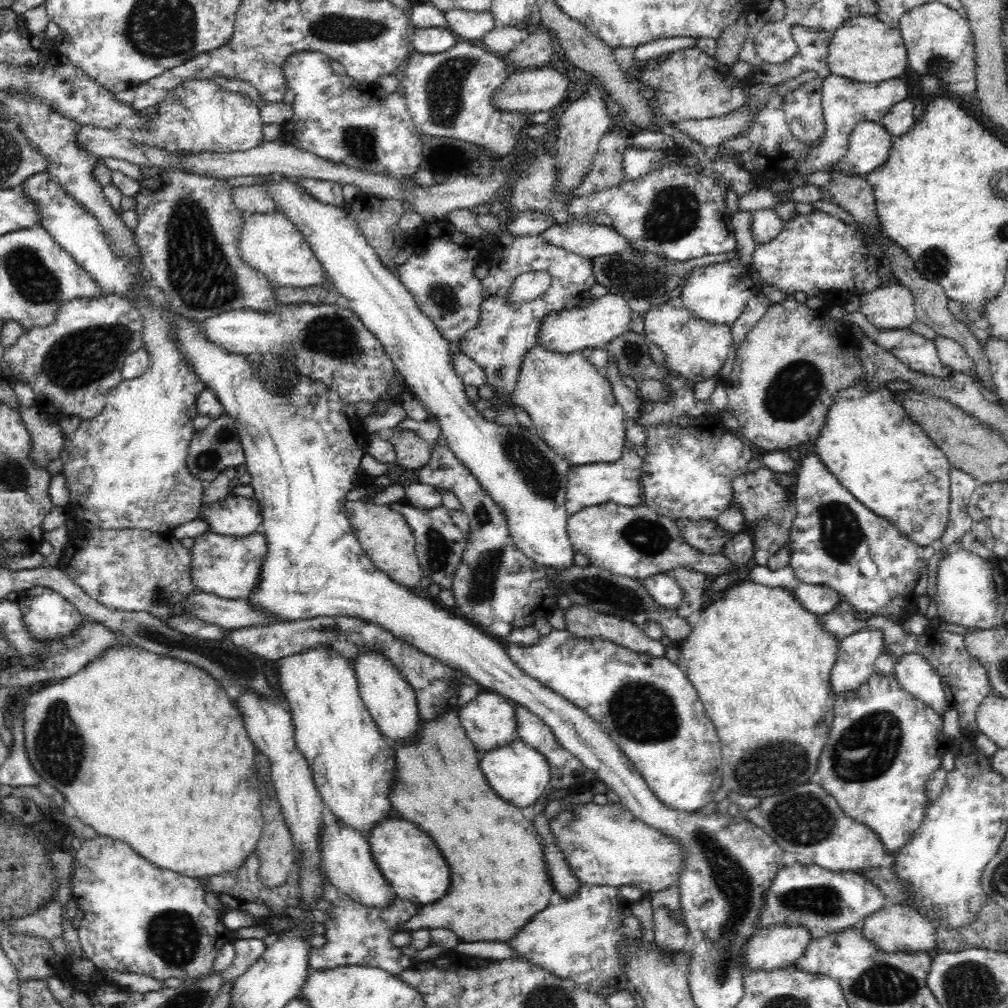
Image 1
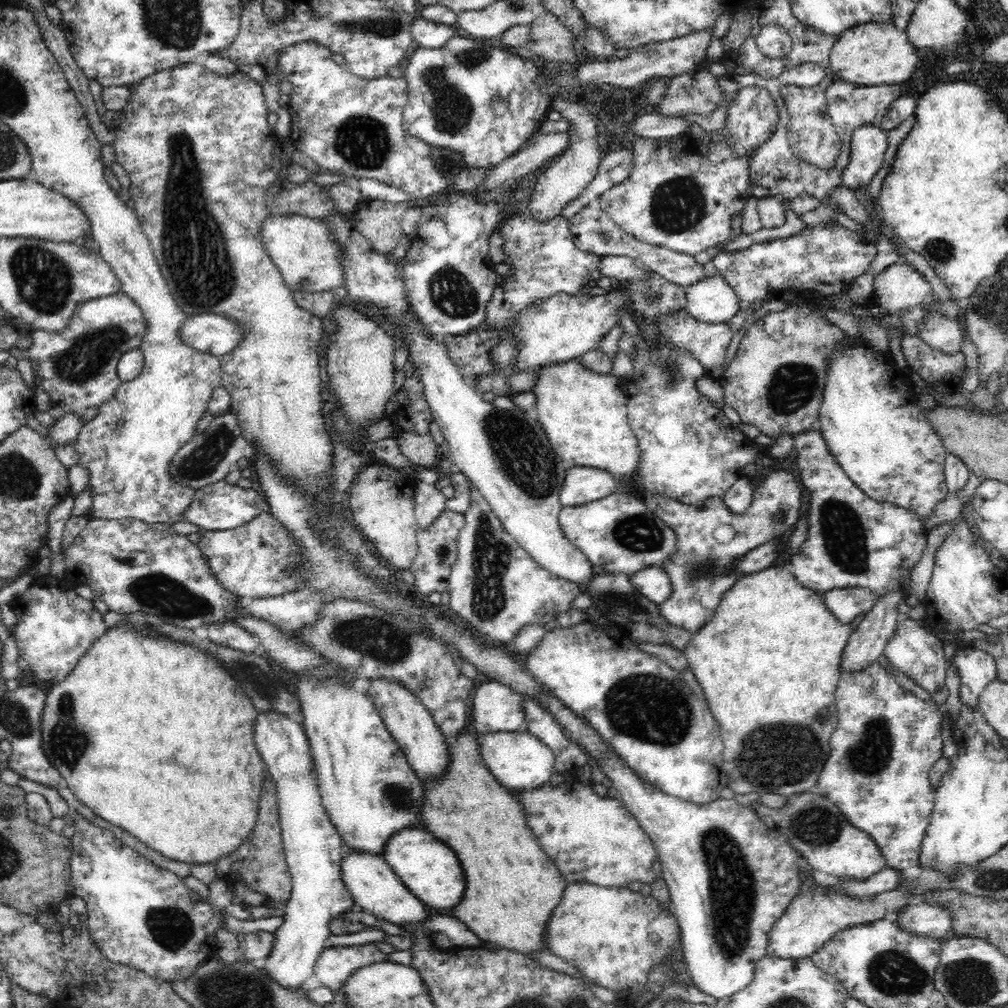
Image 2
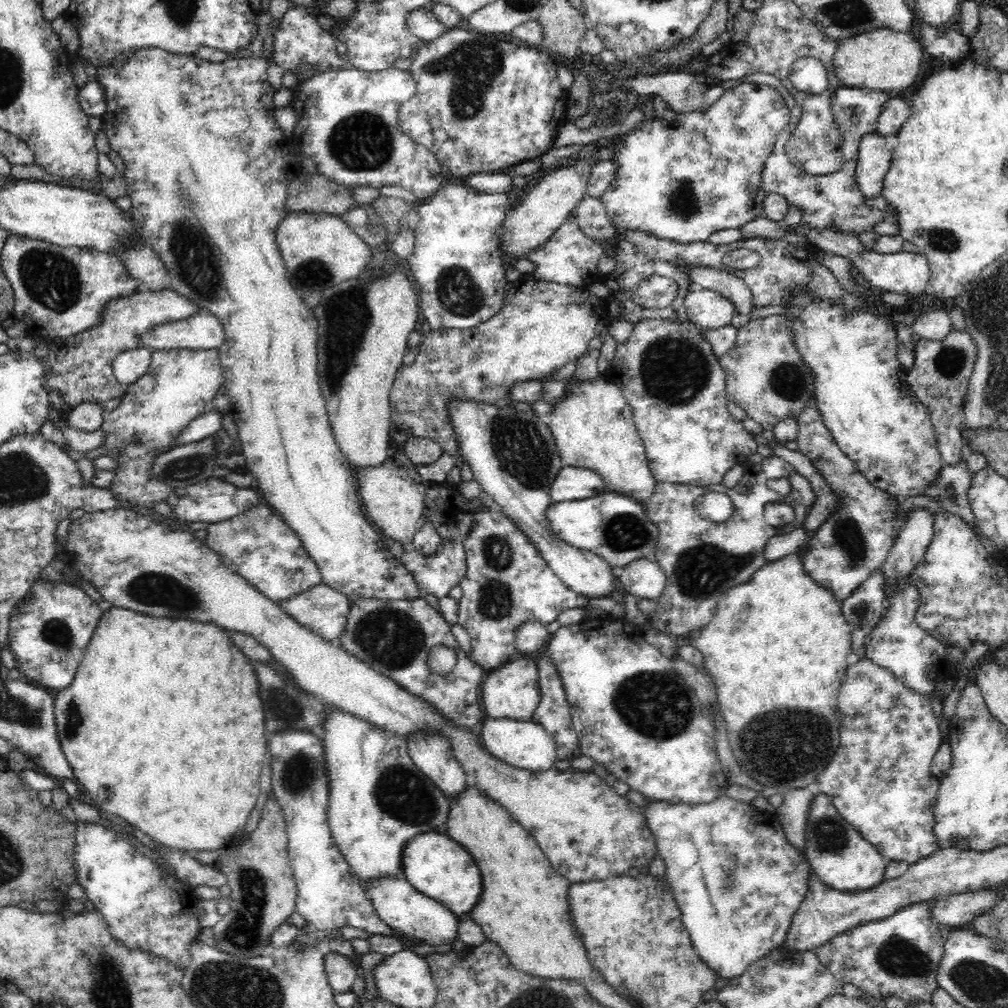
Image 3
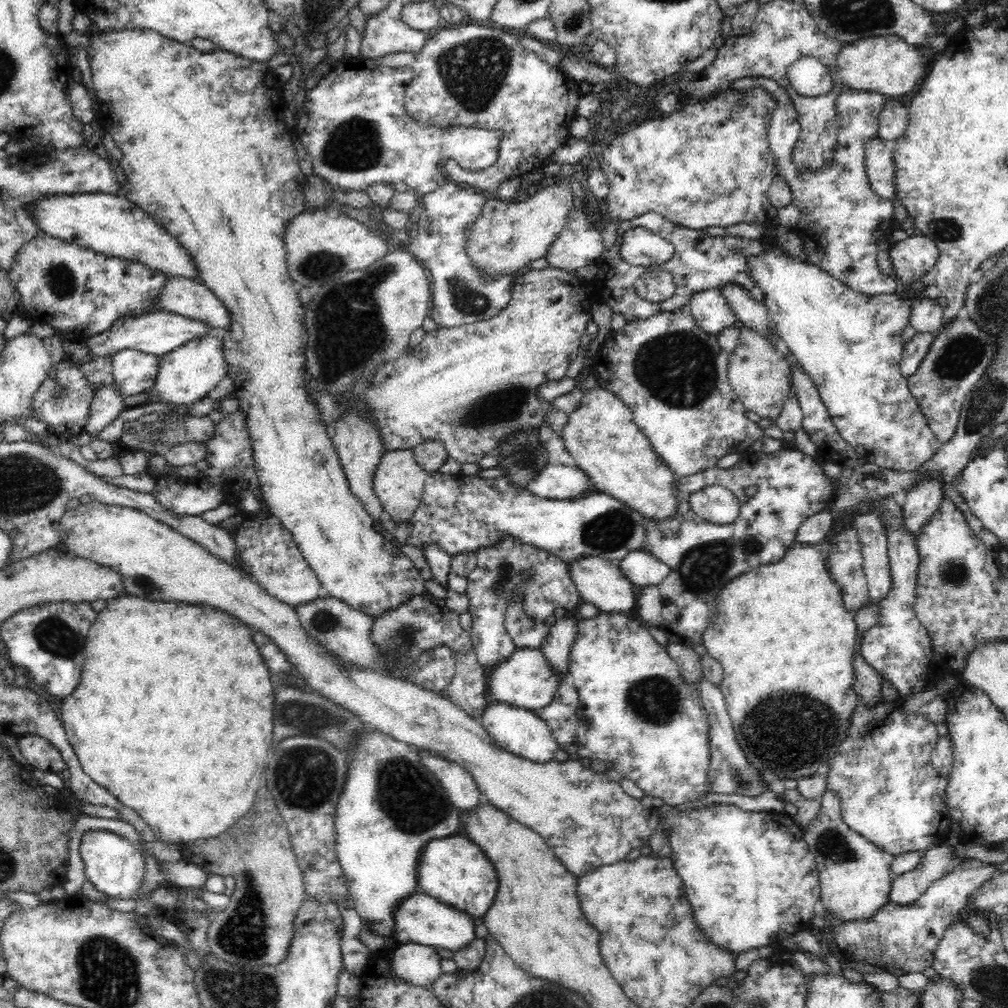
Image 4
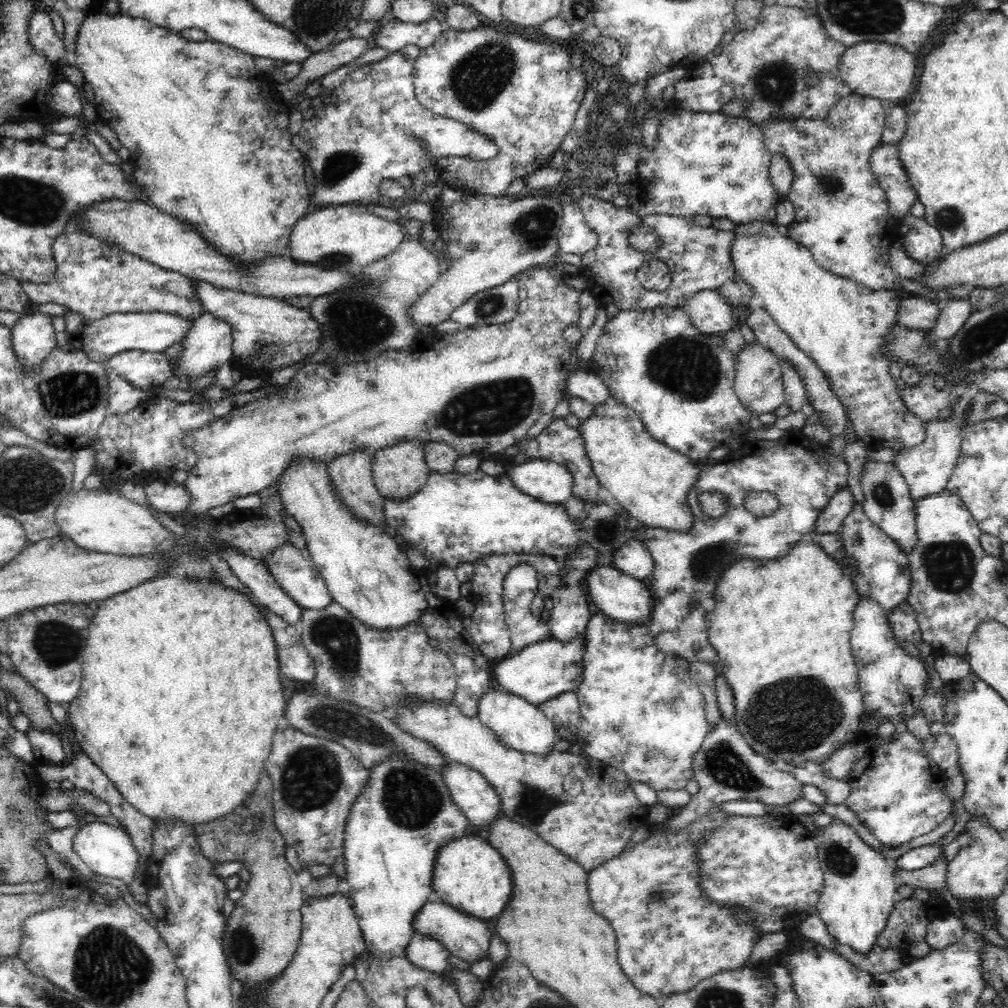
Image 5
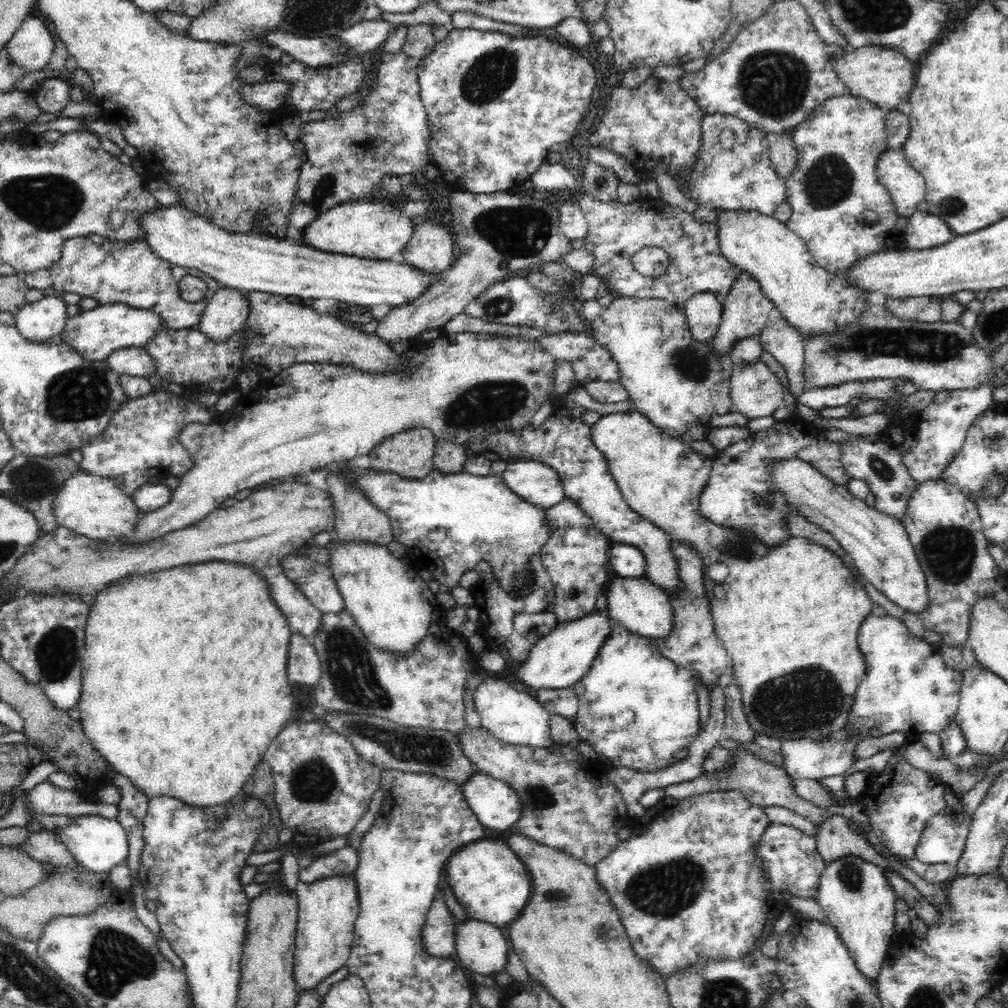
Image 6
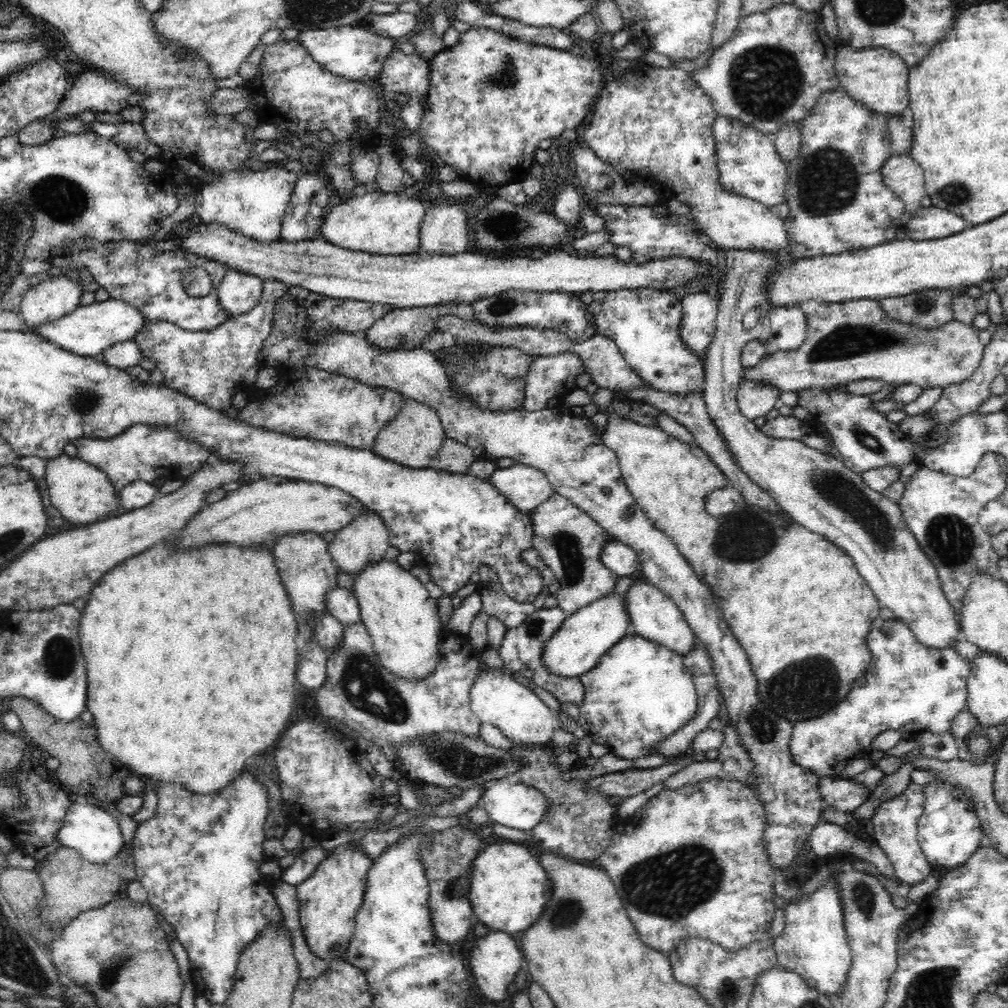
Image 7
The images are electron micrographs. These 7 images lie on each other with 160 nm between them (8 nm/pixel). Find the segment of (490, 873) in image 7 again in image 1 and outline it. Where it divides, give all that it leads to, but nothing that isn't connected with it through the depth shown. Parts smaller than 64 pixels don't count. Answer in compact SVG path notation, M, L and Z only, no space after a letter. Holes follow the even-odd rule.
M387 818L371 830L367 841L377 867L386 883L396 892L396 897L422 907L440 901L450 886L450 870L428 834L424 834L416 824L400 818Z

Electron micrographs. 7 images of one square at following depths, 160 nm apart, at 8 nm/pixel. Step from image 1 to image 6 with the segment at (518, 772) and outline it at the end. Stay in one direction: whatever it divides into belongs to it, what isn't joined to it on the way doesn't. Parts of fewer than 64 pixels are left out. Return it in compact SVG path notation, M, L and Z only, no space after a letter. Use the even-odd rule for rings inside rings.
M486 678L474 691L474 710L480 715L481 726L496 740L512 745L544 748L553 743L550 714L533 693L516 691L507 680Z

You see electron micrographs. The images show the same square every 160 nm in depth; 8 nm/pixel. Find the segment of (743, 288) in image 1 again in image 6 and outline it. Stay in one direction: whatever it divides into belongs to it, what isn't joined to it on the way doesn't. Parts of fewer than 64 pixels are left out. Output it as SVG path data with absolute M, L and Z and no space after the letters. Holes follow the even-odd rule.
M698 293L684 305L692 337L700 342L710 342L716 336L722 318L721 297L714 293Z

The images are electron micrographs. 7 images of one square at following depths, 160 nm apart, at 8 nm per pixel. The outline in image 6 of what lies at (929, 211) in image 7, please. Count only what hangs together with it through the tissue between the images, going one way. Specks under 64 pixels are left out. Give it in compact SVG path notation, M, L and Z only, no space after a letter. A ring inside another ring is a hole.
M916 211L908 217L908 223L901 232L903 246L910 250L924 250L925 247L942 246L954 238L951 227L939 215Z

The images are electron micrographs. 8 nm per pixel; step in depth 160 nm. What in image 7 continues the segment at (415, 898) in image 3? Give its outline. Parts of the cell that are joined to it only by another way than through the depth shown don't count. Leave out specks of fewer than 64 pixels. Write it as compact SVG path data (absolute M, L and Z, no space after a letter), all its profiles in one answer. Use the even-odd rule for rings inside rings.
M490 930L485 936L476 937L474 942L470 942L470 970L476 980L476 986L480 989L482 995L489 1000L506 1000L506 986L512 984L514 976L524 961L522 950L516 946L514 938L498 932L498 930Z

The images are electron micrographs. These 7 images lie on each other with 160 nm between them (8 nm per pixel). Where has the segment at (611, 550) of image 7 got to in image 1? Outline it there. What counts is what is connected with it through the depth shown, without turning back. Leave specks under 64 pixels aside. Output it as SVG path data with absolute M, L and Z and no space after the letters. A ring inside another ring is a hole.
M671 573L652 574L652 576L644 578L643 583L646 589L648 589L650 596L660 606L670 610L676 610L680 606L681 599L684 598L680 585Z

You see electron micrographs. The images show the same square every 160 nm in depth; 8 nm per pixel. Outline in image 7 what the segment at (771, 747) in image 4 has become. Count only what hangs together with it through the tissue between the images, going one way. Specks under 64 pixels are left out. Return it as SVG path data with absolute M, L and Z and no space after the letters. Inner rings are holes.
M614 411L607 412L606 416L608 416L608 425L602 431L602 439L604 439L604 445L617 454L624 483L626 483L628 490L635 498L636 504L646 513L652 524L668 535L679 549L679 552L682 552L684 558L690 560L690 565L696 564L696 566L691 567L699 575L699 579L707 583L711 588L716 600L715 603L722 611L724 622L728 623L728 628L732 631L734 638L742 645L748 655L748 660L759 684L758 695L760 702L763 702L763 706L767 706L768 710L776 714L783 715L792 724L810 716L824 714L826 710L832 710L832 706L836 706L842 698L845 698L845 695L852 689L852 684L866 672L870 664L872 655L867 645L867 636L872 621L879 616L878 614L882 607L873 590L867 585L864 578L860 576L852 557L848 556L842 549L836 547L825 537L822 537L821 534L808 530L795 521L785 518L782 514L772 514L765 508L746 504L742 508L736 508L733 513L718 516L718 518L708 514L705 509L707 496L713 490L724 489L730 485L730 482L726 479L726 475L720 471L720 468L716 467L715 462L712 462L712 459L704 453L704 450L701 450L697 445L688 445L681 442L678 438L667 434L656 425L636 424L636 422L619 416Z

